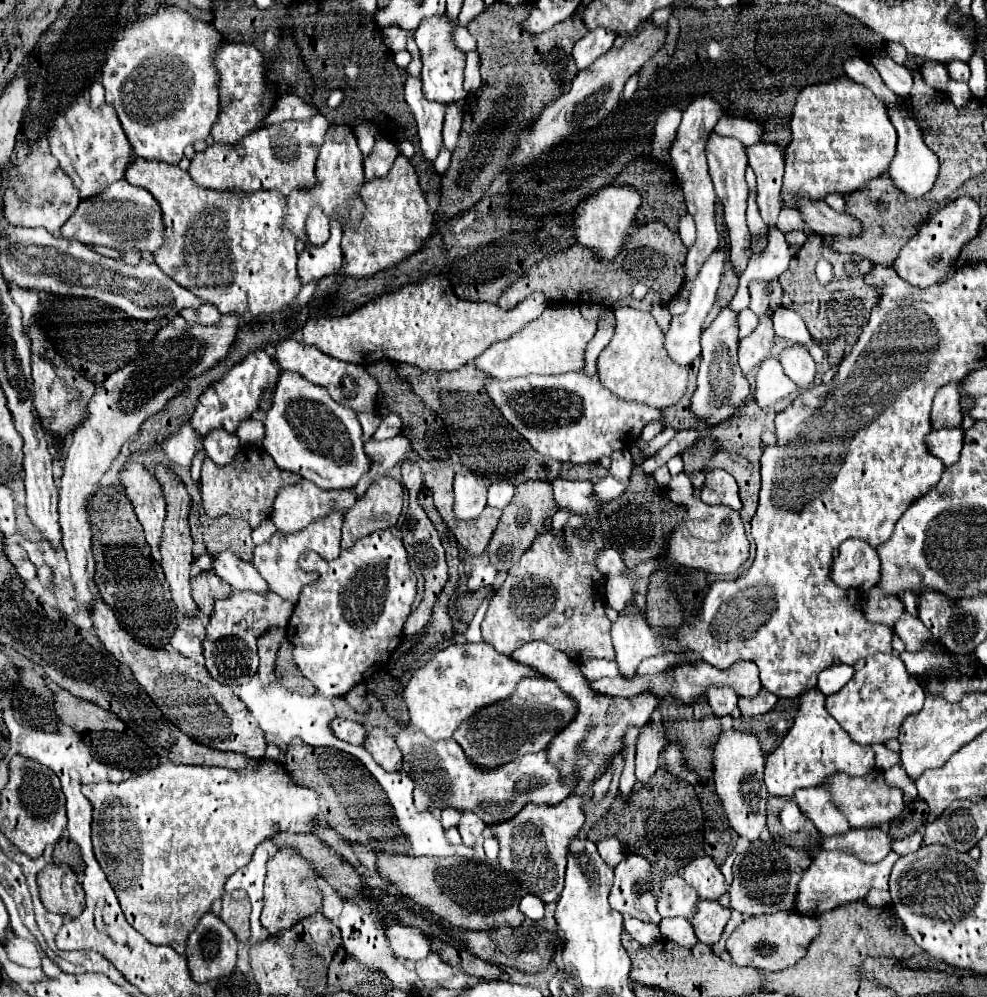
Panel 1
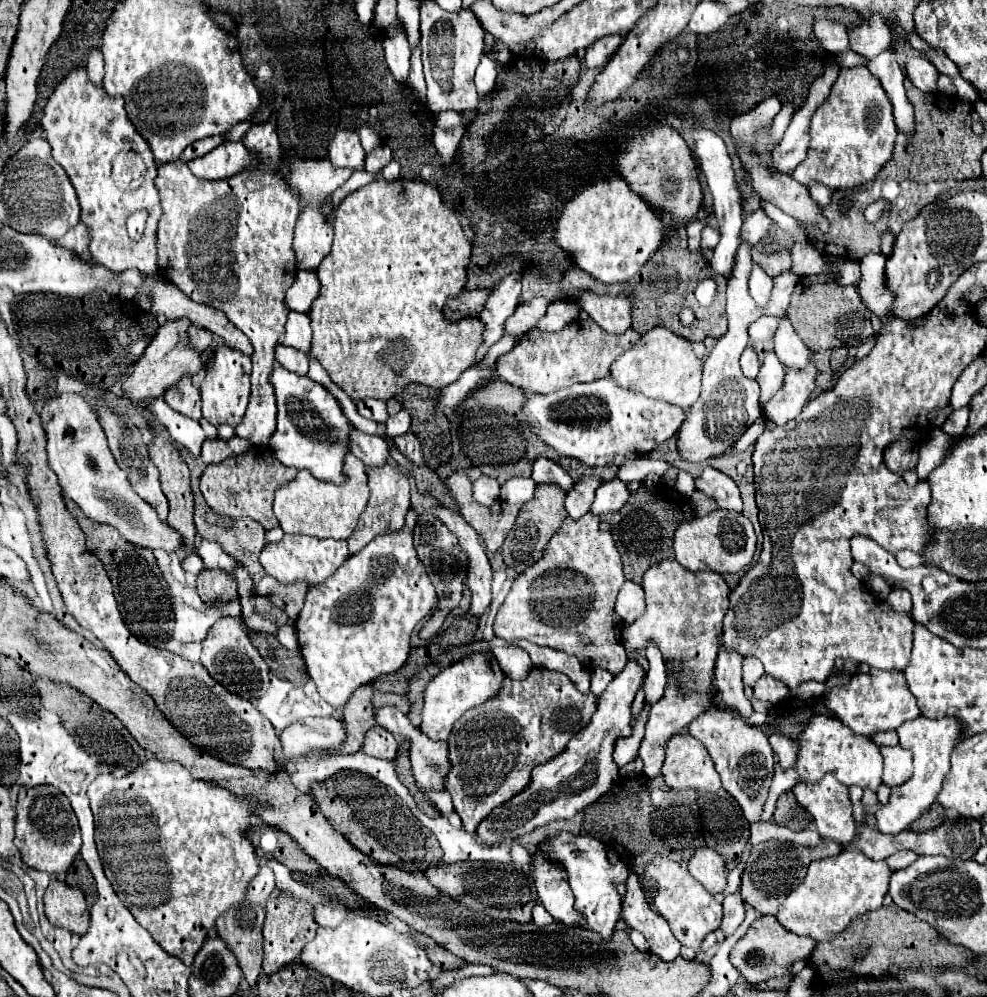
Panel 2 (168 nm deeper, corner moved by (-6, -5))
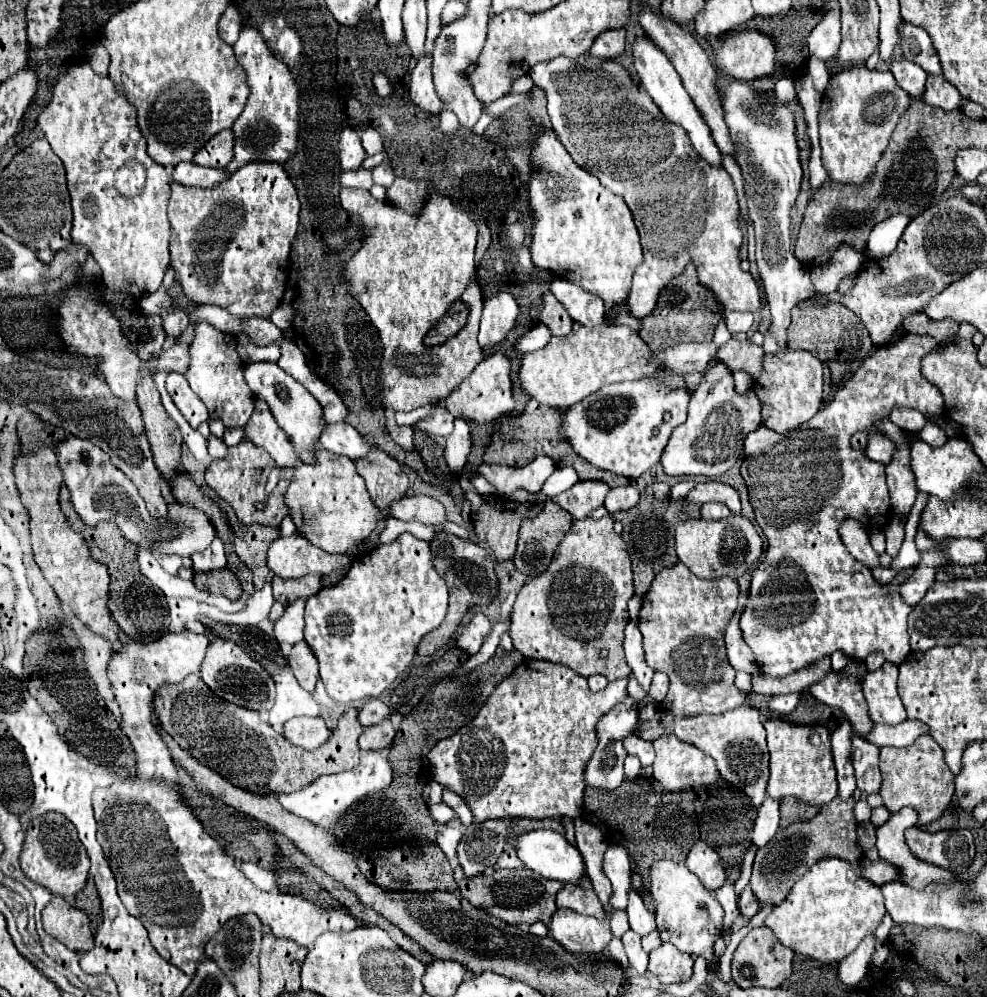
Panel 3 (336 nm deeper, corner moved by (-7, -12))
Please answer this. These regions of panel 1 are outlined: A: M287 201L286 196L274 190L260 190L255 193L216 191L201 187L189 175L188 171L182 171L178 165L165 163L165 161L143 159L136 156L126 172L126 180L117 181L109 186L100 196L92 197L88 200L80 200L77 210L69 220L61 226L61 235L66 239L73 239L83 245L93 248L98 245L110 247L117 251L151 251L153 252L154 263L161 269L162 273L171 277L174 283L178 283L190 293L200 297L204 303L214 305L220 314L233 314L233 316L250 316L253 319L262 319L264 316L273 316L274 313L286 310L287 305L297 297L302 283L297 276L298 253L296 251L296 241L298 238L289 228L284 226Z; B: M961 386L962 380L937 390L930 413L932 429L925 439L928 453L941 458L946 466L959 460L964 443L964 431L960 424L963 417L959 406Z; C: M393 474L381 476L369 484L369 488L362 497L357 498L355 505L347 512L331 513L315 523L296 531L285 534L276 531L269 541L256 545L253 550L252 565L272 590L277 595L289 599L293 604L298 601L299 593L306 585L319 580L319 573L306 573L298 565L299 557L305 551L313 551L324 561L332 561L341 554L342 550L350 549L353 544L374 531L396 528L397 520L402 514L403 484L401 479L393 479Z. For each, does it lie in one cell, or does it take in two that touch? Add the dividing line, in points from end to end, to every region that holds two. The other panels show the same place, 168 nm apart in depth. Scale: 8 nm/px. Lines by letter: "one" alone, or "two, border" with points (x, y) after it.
A: two, border (125, 180), (144, 188), (156, 201), (160, 209), (163, 240), (153, 252)
B: two, border (959, 424), (953, 427), (932, 429)
C: two, border (344, 512), (339, 542), (342, 549)

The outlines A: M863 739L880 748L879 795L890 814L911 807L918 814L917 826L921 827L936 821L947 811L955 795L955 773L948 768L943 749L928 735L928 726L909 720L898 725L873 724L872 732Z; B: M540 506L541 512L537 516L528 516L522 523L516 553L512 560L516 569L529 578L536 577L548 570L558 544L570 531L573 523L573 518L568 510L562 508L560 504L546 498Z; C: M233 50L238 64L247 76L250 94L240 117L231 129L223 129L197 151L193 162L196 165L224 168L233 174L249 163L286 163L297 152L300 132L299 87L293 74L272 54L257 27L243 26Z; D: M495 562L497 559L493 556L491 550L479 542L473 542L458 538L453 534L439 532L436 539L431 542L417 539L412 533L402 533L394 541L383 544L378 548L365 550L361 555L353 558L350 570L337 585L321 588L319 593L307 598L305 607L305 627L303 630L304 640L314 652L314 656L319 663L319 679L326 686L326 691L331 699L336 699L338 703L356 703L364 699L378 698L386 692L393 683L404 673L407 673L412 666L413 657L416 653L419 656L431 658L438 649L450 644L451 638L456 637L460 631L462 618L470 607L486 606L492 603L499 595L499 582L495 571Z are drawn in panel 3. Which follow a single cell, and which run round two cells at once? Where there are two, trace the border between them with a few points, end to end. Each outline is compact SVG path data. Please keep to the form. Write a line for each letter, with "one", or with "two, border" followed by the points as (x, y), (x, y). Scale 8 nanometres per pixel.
A: two, border (927, 734), (920, 735), (907, 746), (896, 747), (886, 745), (880, 748)
B: one
C: two, border (231, 129), (233, 135), (233, 155), (224, 168)
D: two, border (429, 542), (433, 565), (447, 587), (448, 603), (442, 622), (422, 638), (417, 652)

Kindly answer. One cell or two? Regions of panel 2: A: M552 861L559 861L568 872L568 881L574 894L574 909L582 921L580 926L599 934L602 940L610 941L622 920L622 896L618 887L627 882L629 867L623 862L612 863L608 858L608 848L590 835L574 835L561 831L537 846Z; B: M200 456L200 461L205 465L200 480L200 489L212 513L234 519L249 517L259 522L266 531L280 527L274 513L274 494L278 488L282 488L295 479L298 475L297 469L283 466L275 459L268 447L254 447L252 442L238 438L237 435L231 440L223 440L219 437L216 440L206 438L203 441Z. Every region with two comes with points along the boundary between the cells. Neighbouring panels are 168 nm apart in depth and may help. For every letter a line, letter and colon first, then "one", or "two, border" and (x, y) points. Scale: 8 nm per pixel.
A: one
B: two, border (254, 447), (229, 457), (205, 466)

